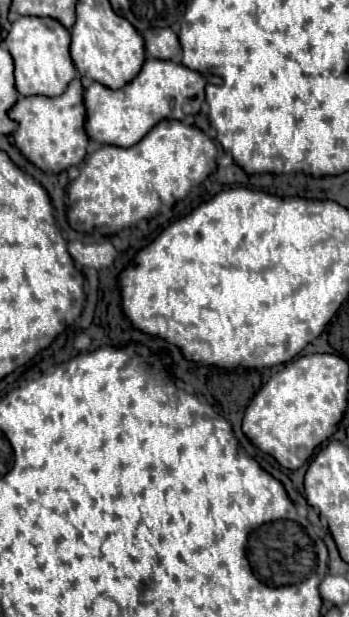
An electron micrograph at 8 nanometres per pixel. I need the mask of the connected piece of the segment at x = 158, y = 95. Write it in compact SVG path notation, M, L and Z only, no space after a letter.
M151 59L143 63L141 73L129 81L121 89L109 89L101 83L91 83L85 91L85 105L87 105L87 135L91 139L99 139L99 143L105 145L117 145L117 147L133 147L147 135L147 131L157 125L161 119L185 119L187 115L197 115L201 111L201 105L205 103L205 77L183 63L175 61L165 61L165 59Z

